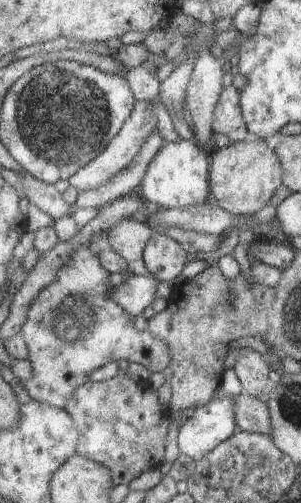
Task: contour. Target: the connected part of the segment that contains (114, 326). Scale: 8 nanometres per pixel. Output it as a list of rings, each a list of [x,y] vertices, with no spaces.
[[[81,247],[71,263],[59,273],[59,279],[46,289],[31,305],[29,320],[23,329],[23,335],[29,347],[29,360],[35,371],[35,379],[25,383],[29,395],[41,402],[67,408],[75,391],[91,380],[91,373],[109,365],[109,363],[127,360],[129,363],[139,363],[153,371],[167,372],[174,358],[171,357],[171,347],[165,341],[155,337],[147,329],[144,332],[135,327],[135,318],[127,309],[123,309],[115,299],[115,290],[111,286],[111,273],[102,265],[99,259],[99,247]]]

